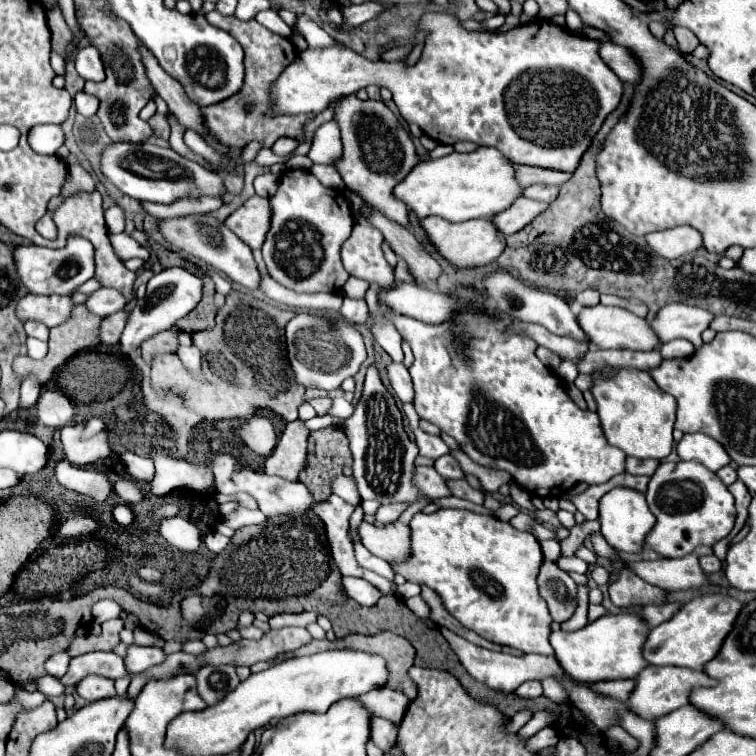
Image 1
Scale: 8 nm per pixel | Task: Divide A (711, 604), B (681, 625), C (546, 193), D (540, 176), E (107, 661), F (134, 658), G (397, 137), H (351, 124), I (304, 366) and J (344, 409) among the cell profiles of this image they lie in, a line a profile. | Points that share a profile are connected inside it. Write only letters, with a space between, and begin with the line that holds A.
A B
C
D
E
F
G H
I
J

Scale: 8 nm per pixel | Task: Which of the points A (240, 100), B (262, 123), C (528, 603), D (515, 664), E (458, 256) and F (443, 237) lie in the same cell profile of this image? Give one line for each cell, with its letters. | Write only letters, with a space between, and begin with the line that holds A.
A B
C
D
E F

